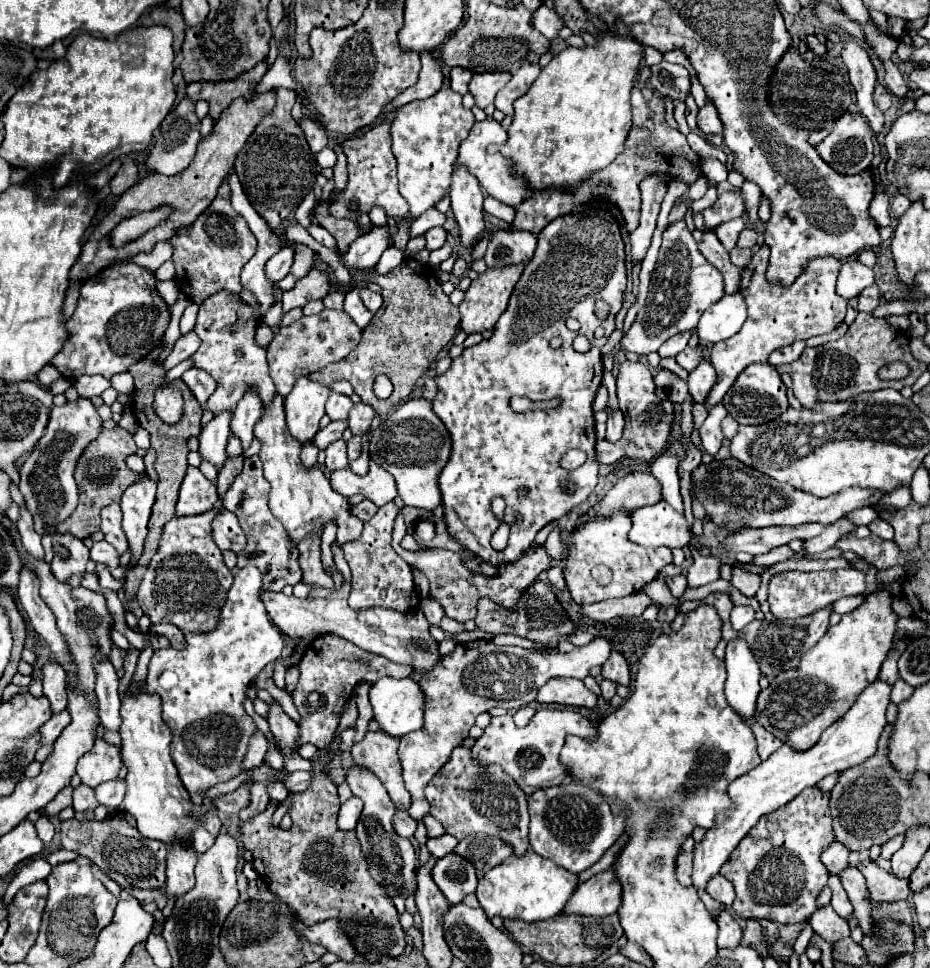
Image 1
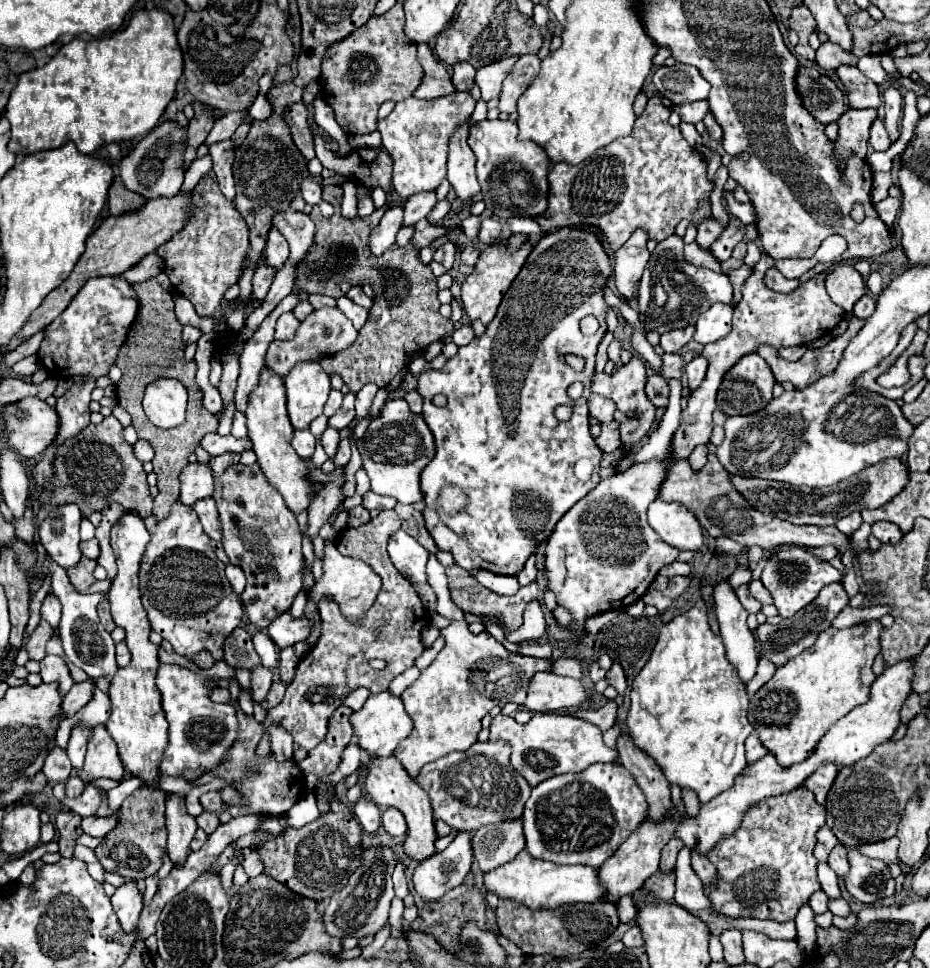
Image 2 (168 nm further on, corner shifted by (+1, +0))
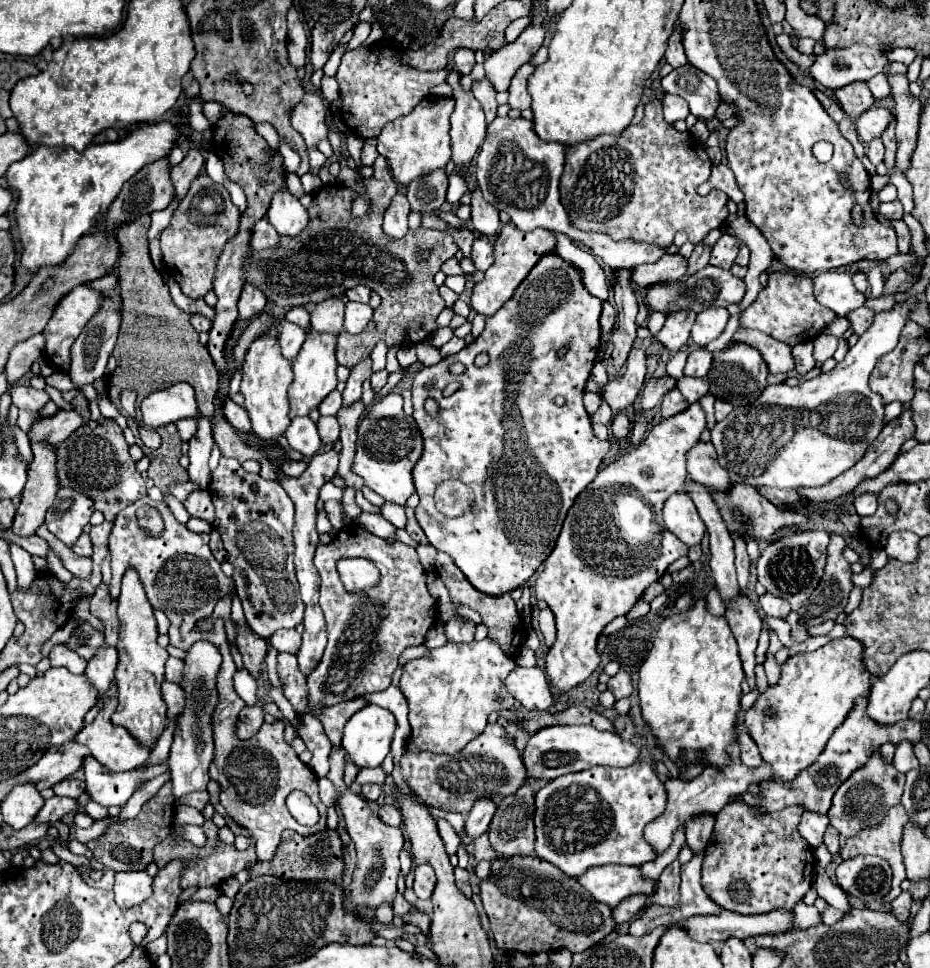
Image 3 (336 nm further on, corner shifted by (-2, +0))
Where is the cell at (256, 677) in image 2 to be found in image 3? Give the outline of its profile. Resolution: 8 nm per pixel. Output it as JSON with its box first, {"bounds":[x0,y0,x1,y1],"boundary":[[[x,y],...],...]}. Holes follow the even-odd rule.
{"bounds":[237,624,267,678],"boundary":[[[237,624],[237,648],[243,656],[245,668],[259,678],[259,672],[265,664],[265,652],[267,652],[267,640],[257,636],[249,624]]]}

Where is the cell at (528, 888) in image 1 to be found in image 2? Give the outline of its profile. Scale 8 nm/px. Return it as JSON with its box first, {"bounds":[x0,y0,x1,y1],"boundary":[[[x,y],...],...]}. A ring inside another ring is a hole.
{"bounds":[484,850,598,910],"boundary":[[[522,850],[512,862],[502,864],[484,874],[486,892],[494,892],[502,900],[514,900],[530,910],[554,910],[566,904],[598,902],[596,870],[590,866],[558,866],[554,862],[542,862]]]}

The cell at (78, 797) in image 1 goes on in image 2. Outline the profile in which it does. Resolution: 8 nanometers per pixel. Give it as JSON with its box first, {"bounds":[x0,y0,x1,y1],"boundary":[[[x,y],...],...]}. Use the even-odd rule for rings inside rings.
{"bounds":[66,776,86,798],"boundary":[[[70,776],[66,782],[66,796],[68,798],[78,798],[84,792],[86,784],[82,784],[82,780],[78,780],[78,776]]]}

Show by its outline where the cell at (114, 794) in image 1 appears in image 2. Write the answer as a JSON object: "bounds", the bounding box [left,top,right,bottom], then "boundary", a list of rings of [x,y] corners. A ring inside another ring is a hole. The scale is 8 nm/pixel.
{"bounds":[62,784,104,816],"boundary":[[[88,784],[86,790],[82,792],[82,796],[78,796],[78,800],[66,798],[62,804],[64,804],[66,810],[76,812],[76,814],[80,814],[80,816],[94,816],[96,810],[98,810],[100,804],[102,804],[102,796],[104,796],[104,792],[102,792],[98,786]]]}

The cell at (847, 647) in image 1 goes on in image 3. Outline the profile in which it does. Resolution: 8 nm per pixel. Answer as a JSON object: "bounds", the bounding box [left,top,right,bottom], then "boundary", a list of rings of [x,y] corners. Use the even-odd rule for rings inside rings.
{"bounds":[745,636,871,782],"boundary":[[[849,636],[831,640],[829,644],[817,648],[815,652],[791,656],[783,664],[779,684],[769,686],[767,692],[761,694],[745,714],[745,728],[753,738],[753,742],[757,744],[763,762],[771,766],[773,772],[771,778],[781,782],[791,782],[801,770],[811,766],[823,752],[833,730],[841,726],[841,722],[849,714],[849,708],[853,708],[853,700],[857,696],[867,696],[869,688],[871,688],[871,674],[867,672],[865,664],[861,664],[861,644],[857,644],[857,640]]]}

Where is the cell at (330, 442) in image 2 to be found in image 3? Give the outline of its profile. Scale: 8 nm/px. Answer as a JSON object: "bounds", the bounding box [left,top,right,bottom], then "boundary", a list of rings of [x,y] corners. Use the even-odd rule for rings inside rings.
{"bounds":[317,416,339,444],"boundary":[[[321,416],[317,420],[317,430],[319,430],[323,444],[333,444],[339,438],[339,424],[335,416]]]}

